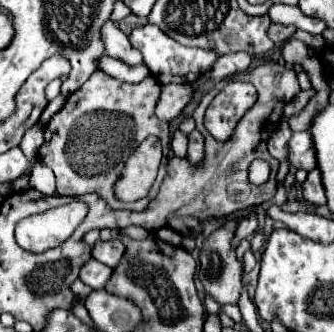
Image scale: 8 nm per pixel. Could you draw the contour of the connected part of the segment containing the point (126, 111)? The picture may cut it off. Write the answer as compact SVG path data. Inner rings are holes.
M102 71L92 73L92 77L76 93L72 93L66 99L64 107L48 121L44 129L44 145L38 149L40 161L48 165L58 179L58 193L72 197L84 193L98 193L112 209L126 209L126 203L116 199L114 183L116 179L120 179L124 163L128 161L132 151L148 135L156 135L162 141L164 151L158 177L144 199L130 203L130 211L144 211L166 175L170 151L170 125L154 115L154 105L158 97L160 83L152 75L148 75L140 83L124 83Z

